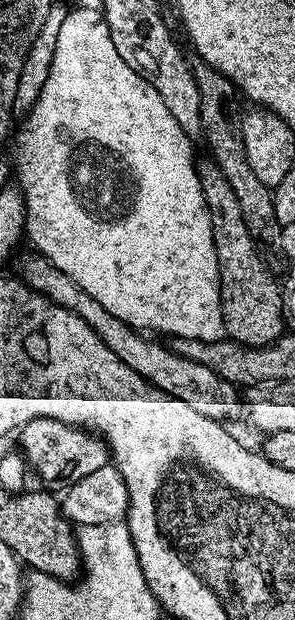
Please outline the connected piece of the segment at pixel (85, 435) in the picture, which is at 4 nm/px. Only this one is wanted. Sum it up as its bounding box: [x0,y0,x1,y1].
[19,416,111,486]

